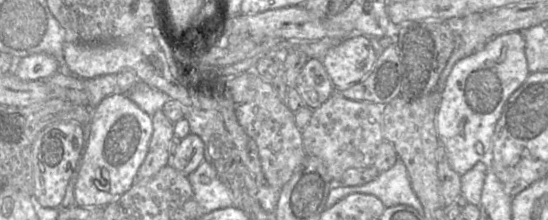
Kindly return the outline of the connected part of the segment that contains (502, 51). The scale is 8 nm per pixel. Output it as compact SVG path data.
M518 31L493 37L479 50L454 64L441 94L436 131L448 163L457 174L463 175L477 162L488 160L502 109L528 75L525 39Z

